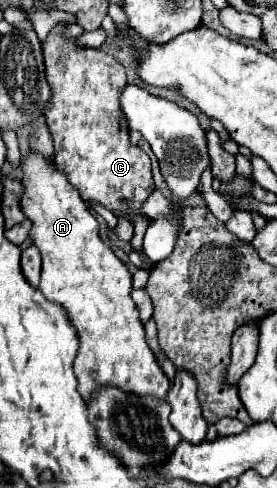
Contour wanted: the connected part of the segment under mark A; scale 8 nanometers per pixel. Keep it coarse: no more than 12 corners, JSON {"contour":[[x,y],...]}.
{"contour":[[21,163],[39,289],[77,329],[83,401],[163,401],[129,269],[53,163]]}

